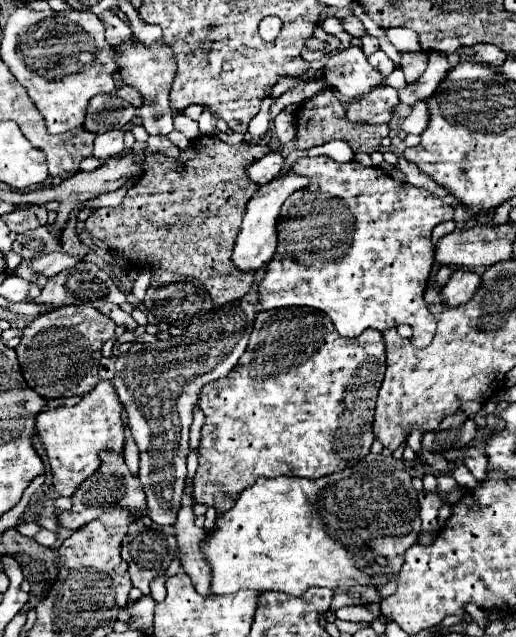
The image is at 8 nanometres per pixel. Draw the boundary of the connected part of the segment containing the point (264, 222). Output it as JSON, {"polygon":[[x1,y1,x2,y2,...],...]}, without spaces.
{"polygon":[[282,173,280,177,276,177,274,181,270,181,268,185,262,185,256,195,248,201,248,211,244,215,242,221,242,229,240,235,236,239,236,247,234,247,234,265,240,271,258,271,262,267,266,267,270,263,270,259,276,253,278,247,278,239,276,239,276,223,280,219,280,209,282,203,300,189,308,187,308,179,304,175,296,175,296,173]]}

